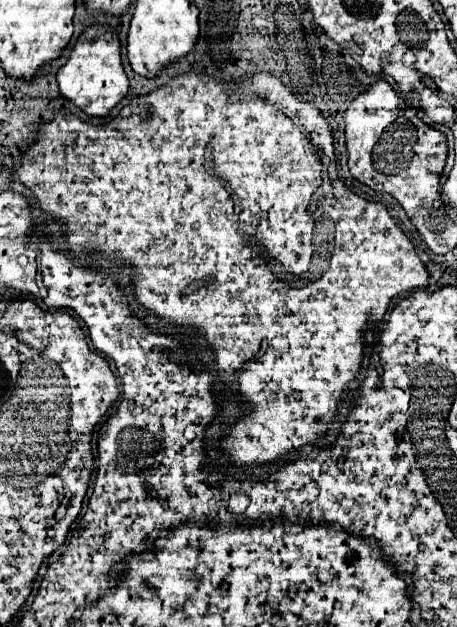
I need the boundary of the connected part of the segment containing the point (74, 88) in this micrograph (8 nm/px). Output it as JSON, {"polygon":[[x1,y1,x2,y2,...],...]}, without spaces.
{"polygon":[[90,25,76,39,70,59,58,69,56,79,60,85,60,93,72,103,76,103,80,109,84,109,88,115,108,115,110,109,128,93,128,77,122,67,120,41,116,31,106,31,106,27]]}

